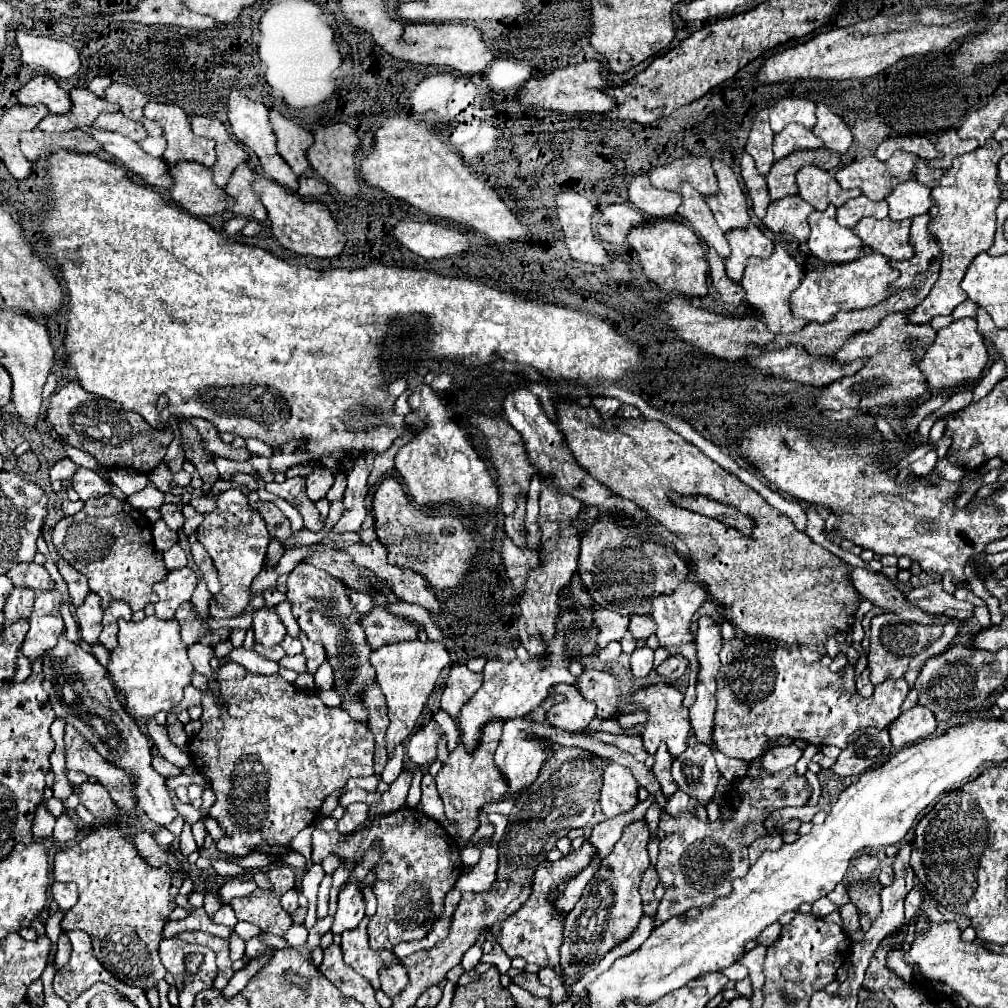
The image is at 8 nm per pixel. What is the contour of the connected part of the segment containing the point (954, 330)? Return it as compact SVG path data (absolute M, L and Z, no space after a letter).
M967 317L967 319L953 321L949 327L939 329L935 343L931 347L927 347L927 353L919 363L921 363L921 369L923 369L931 389L957 391L959 387L975 385L983 375L987 361L989 361L989 351L987 351L983 337L979 335L977 321Z

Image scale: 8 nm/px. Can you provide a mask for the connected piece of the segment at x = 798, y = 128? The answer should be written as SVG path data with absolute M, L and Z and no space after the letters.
M787 125L783 133L775 135L773 153L775 159L785 159L787 155L801 151L801 149L821 149L823 141L813 135L813 131L803 129L803 125Z

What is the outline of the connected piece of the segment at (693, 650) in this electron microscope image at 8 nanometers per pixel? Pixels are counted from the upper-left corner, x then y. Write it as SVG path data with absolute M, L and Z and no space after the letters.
M683 581L681 589L677 589L673 595L661 595L661 597L655 597L653 599L653 613L651 617L655 619L657 623L657 639L659 639L659 645L663 645L671 655L683 655L687 661L689 661L689 687L685 691L685 705L691 707L695 703L695 685L697 685L697 673L699 673L699 661L697 661L697 647L695 647L695 639L691 635L691 617L697 613L697 609L709 601L707 593L693 581Z

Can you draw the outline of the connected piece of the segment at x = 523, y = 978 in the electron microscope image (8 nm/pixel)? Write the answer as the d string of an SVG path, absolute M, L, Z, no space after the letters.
M519 973L519 975L511 977L511 981L513 981L515 985L519 985L519 987L527 989L527 991L533 993L535 997L545 997L545 999L547 999L547 995L551 993L549 987L541 985L541 981L539 981L539 977L537 977L535 973Z

